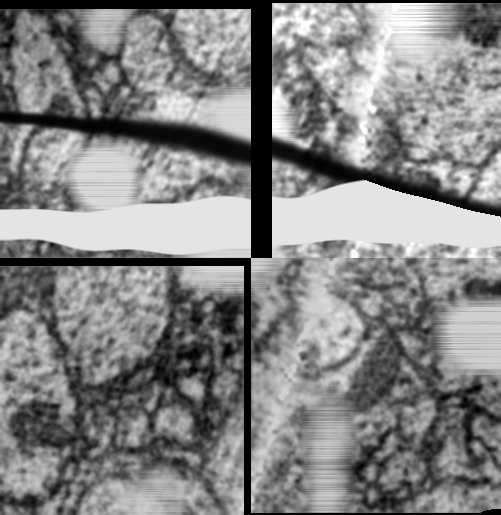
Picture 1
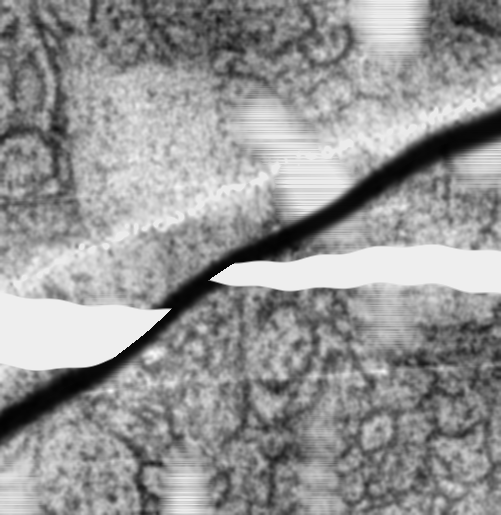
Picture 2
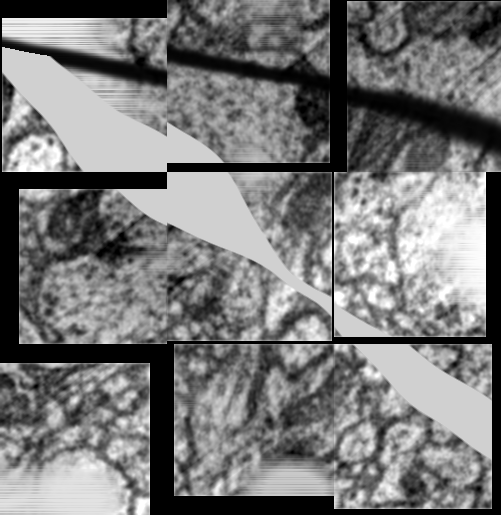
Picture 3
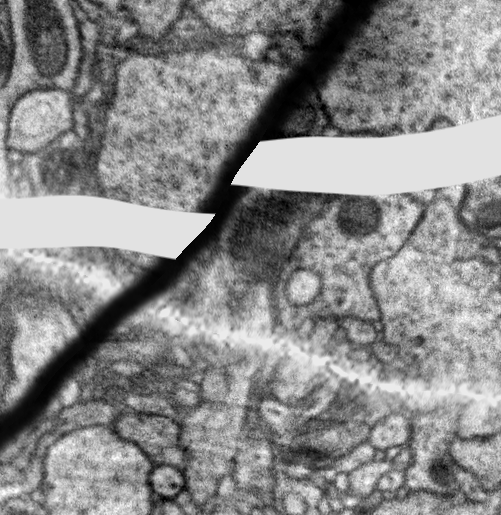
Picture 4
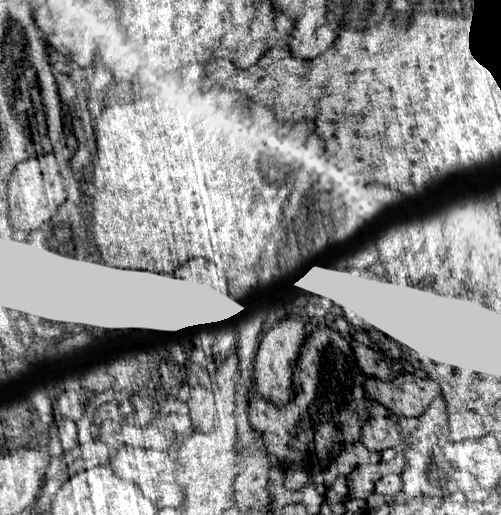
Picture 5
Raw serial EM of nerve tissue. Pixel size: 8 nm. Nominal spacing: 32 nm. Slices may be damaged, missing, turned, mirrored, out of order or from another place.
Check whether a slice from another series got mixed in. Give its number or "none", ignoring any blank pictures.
none

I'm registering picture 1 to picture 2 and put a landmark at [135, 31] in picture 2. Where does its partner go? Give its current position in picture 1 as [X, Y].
[161, 62]

